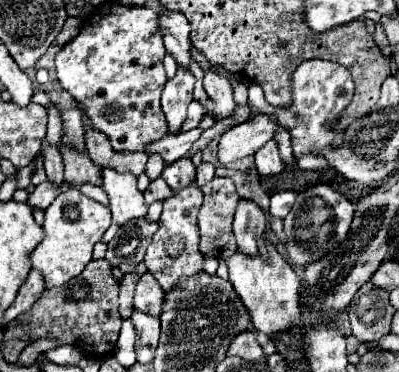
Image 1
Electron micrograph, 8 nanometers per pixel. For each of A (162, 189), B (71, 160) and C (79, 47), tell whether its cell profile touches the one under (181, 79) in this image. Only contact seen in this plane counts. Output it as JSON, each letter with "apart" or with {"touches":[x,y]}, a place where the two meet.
{"A":"apart","B":"apart","C":{"touches":[161,108]}}

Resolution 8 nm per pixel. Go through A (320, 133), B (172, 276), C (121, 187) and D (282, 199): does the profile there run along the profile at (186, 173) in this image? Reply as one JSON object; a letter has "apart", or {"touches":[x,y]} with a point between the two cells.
{"A":"apart","B":{"touches":[184,187]},"C":"apart","D":"apart"}

